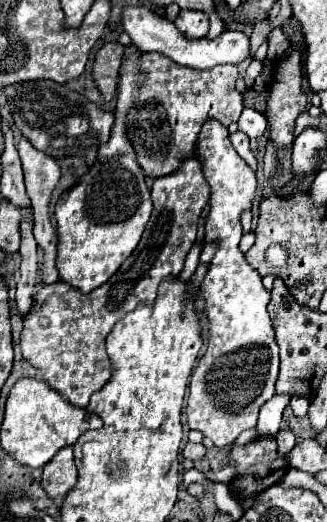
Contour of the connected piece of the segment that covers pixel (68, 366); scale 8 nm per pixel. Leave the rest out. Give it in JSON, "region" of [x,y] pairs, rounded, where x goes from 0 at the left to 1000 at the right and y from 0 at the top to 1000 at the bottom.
{"region":[[[572,303],[541,333],[474,341],[462,356],[462,421],[450,425],[425,471],[333,533],[333,540],[272,563],[254,563],[199,540],[131,548],[119,563],[107,563],[101,594],[70,609],[64,674],[76,690],[119,709],[125,724],[217,774],[260,782],[278,755],[339,728],[346,697],[321,670],[327,640],[352,617],[413,594],[419,582],[468,586],[480,552],[505,533],[547,529],[566,494],[596,467],[602,441],[578,441],[590,441],[633,383],[639,356],[621,341],[609,307]]]}

